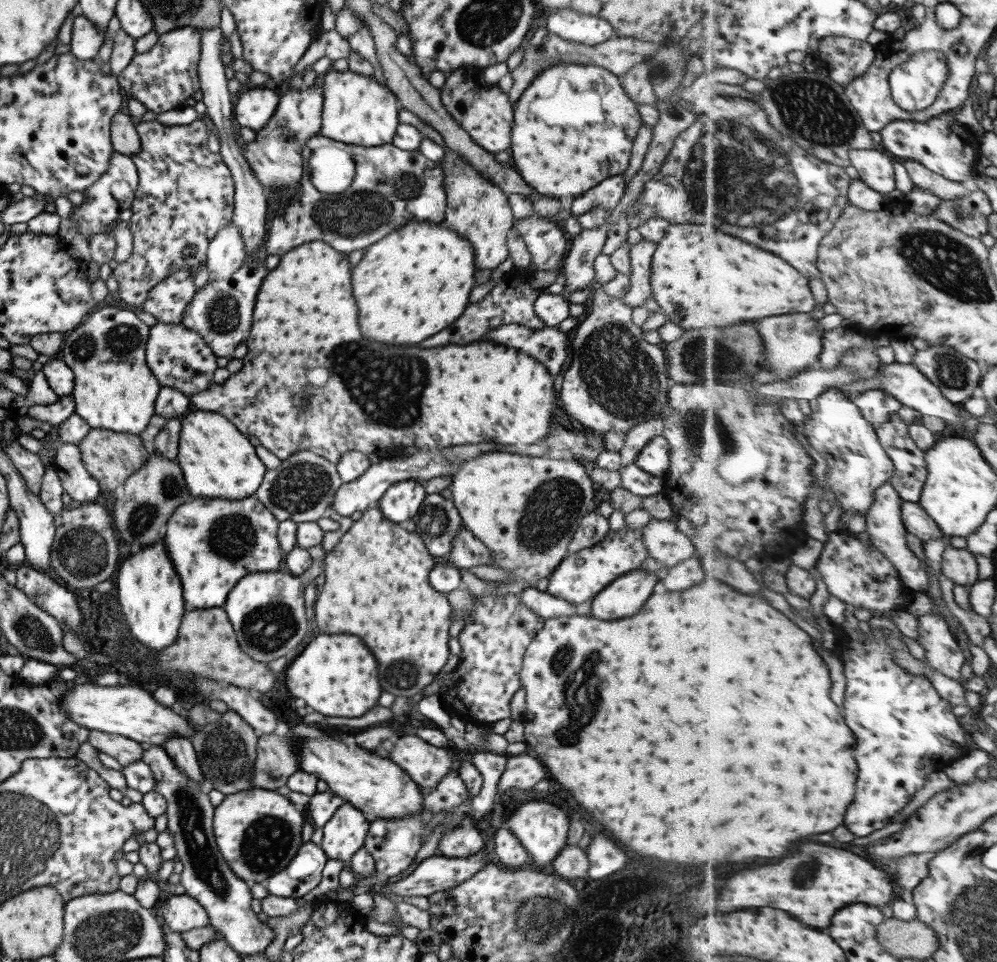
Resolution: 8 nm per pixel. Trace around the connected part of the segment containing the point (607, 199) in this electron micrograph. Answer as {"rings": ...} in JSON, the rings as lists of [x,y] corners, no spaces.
{"rings":[[[622,174],[606,178],[588,191],[571,198],[565,205],[575,217],[594,206],[610,212],[617,206],[619,199],[623,196],[625,187],[623,180]]]}

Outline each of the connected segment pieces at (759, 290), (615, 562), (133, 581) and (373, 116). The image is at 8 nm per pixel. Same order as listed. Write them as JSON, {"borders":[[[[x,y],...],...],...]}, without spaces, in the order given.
{"borders":[[[[713,222],[670,224],[656,244],[650,264],[650,296],[655,299],[667,320],[683,330],[693,330],[701,326],[731,326],[779,314],[807,313],[817,306],[809,288],[810,278],[803,272],[795,270],[792,264],[775,256],[773,252],[723,234],[717,226],[711,224]]],[[[624,525],[619,531],[608,531],[597,544],[563,557],[547,577],[546,593],[571,602],[575,606],[585,600],[590,601],[599,590],[605,588],[619,575],[639,569],[641,561],[646,556],[648,554],[642,544],[640,528],[629,529]]],[[[160,538],[124,558],[117,569],[116,578],[117,602],[130,633],[148,650],[161,650],[169,646],[177,638],[184,600],[181,600],[179,577],[169,560],[163,540]]],[[[328,70],[319,78],[318,87],[323,98],[319,135],[336,140],[342,146],[374,147],[392,142],[399,125],[398,103],[384,84],[349,70]]]]}

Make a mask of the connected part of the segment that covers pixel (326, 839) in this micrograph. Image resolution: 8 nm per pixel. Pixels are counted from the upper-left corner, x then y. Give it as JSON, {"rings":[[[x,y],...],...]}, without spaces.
{"rings":[[[344,802],[335,810],[323,828],[321,851],[326,859],[347,861],[363,847],[369,818],[351,803]]]}

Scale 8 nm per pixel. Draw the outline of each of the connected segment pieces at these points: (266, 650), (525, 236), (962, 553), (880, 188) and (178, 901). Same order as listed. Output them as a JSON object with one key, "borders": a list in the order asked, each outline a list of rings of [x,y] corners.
{"borders":[[[[280,569],[254,572],[243,576],[227,594],[223,610],[231,623],[237,646],[249,658],[267,663],[285,656],[307,632],[307,618],[303,606],[303,588],[308,582],[300,575],[292,575]]],[[[533,214],[515,219],[514,227],[529,251],[533,269],[555,270],[561,276],[567,240],[559,226],[551,218]]],[[[948,546],[941,572],[955,585],[969,586],[980,578],[980,562],[969,549]]],[[[853,150],[850,155],[852,165],[859,171],[860,179],[873,190],[888,196],[897,188],[895,184],[895,158],[889,158],[887,153],[879,150]]],[[[171,894],[162,902],[155,903],[150,910],[172,931],[178,933],[209,926],[205,909],[185,894]]]]}

